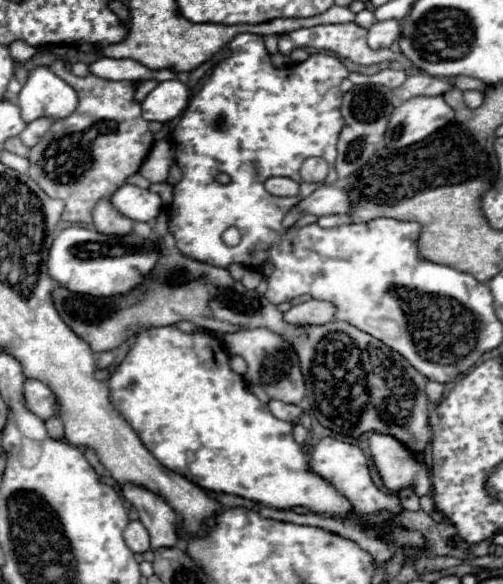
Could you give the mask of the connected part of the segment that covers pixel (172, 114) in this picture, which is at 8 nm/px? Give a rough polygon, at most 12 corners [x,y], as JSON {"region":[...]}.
{"region":[[179,80],[159,82],[143,100],[143,118],[169,122],[189,104]]}

